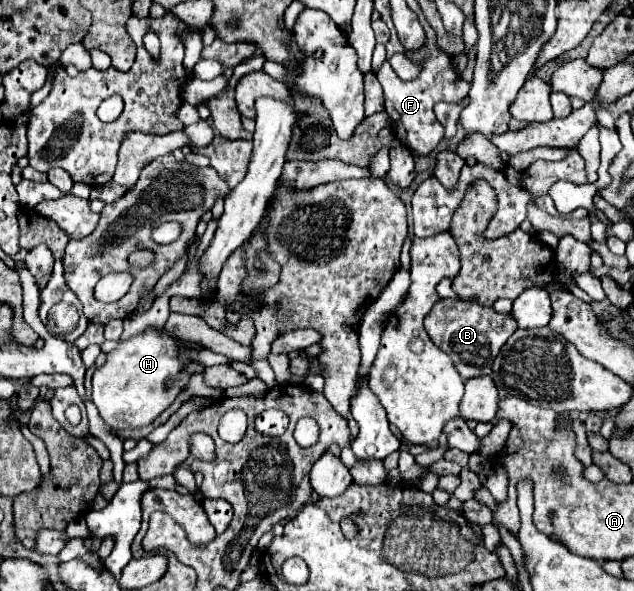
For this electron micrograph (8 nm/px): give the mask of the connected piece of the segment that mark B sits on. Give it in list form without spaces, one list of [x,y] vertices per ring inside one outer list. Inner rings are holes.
[[[442,299],[434,305],[434,309],[424,319],[424,327],[430,339],[440,349],[444,349],[444,353],[452,359],[462,379],[472,379],[492,373],[492,363],[500,353],[500,347],[518,329],[518,323],[510,313],[502,315],[496,313],[492,307],[484,307],[480,303]]]

